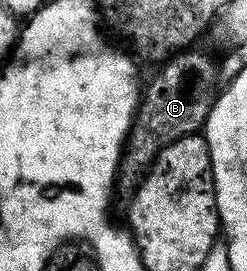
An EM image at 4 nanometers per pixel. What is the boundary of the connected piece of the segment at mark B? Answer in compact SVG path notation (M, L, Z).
M199 47L176 53L162 62L158 69L159 74L148 85L146 82L135 120L131 122L131 130L123 140L119 168L113 184L116 198L134 197L145 171L155 162L160 149L164 145L172 145L182 137L196 136L206 126L209 111L215 104L217 88L215 89L214 73L215 69L217 73L217 61L209 54L202 53Z

